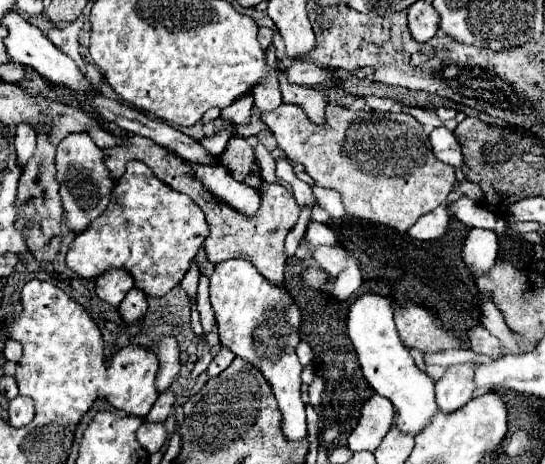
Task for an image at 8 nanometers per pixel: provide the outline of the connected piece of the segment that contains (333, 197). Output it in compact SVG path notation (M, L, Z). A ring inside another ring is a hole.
M313 186L313 192L315 192L319 206L325 208L331 218L343 218L345 216L345 206L341 202L339 192L327 190L327 188L321 188L321 186Z

